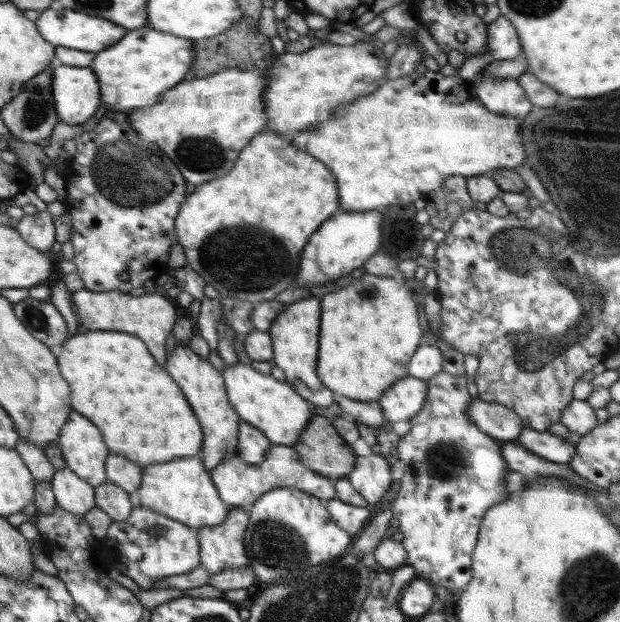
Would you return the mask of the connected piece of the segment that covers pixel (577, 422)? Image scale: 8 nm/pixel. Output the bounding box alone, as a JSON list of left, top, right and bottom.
[559,399,596,442]

